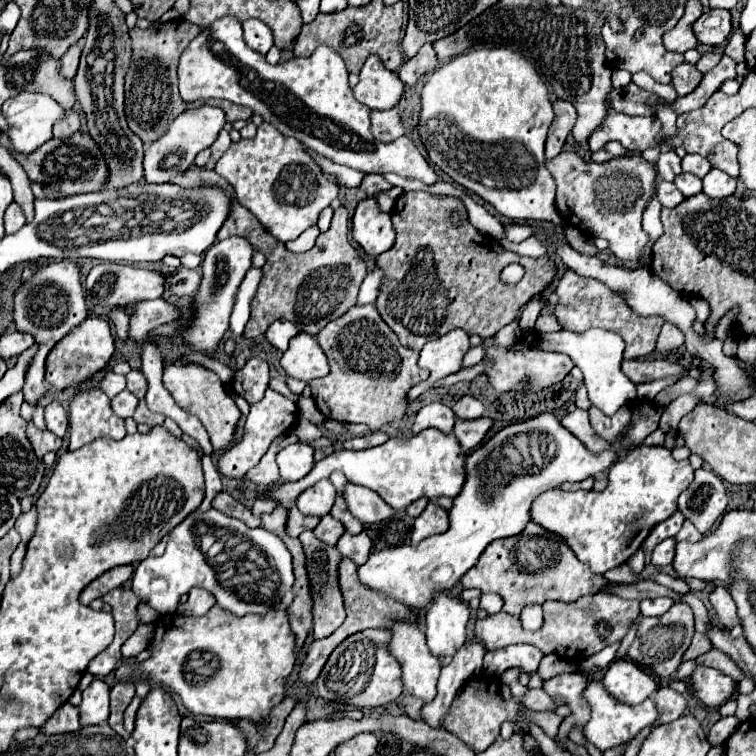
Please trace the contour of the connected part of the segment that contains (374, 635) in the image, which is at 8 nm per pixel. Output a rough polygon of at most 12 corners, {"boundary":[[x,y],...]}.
{"boundary":[[392,632],[348,636],[316,680],[324,700],[378,708],[402,694]]}

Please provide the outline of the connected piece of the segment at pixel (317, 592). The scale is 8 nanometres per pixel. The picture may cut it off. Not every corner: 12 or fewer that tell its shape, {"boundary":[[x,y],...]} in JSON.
{"boundary":[[312,530],[304,546],[314,638],[330,636],[346,618],[336,580],[342,556]]}

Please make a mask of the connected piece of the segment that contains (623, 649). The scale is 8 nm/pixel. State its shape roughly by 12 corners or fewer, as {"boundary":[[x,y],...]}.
{"boundary":[[638,619],[630,632],[622,639],[615,659],[627,656],[628,649],[636,636]]}

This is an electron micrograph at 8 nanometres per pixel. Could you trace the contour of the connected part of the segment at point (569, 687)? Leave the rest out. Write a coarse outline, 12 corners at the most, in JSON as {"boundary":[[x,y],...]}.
{"boundary":[[580,672],[544,680],[544,692],[562,698],[570,714],[560,724],[560,746],[572,728],[590,718],[584,690],[590,680]]}

